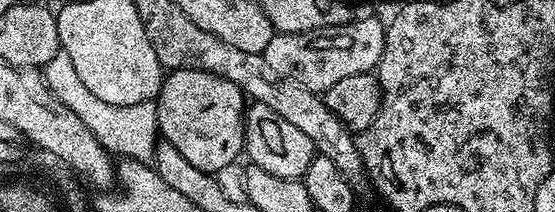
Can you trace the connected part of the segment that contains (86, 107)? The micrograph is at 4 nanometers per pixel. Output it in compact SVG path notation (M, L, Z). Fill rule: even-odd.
M63 51L56 53L54 59L50 59L50 63L42 67L42 72L44 82L48 84L48 90L63 105L70 107L70 111L74 111L74 115L78 115L78 119L82 119L86 127L90 127L92 134L104 144L109 153L129 161L151 162L156 153L156 143L160 132L155 100L138 103L137 106L115 106L104 103L82 83L81 79L78 79L70 56Z

